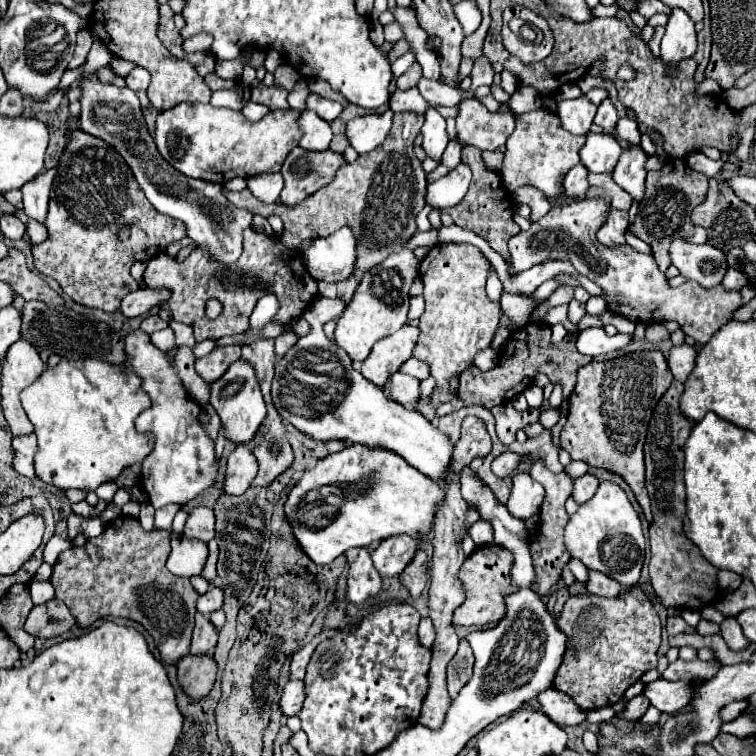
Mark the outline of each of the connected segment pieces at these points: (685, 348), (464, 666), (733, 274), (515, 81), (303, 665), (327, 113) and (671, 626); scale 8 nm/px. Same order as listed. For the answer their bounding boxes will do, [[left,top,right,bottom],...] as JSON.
[[667,345,697,383],[447,639,473,695],[722,269,749,291],[501,71,519,93],[291,641,319,679],[307,93,343,121],[665,615,697,635]]

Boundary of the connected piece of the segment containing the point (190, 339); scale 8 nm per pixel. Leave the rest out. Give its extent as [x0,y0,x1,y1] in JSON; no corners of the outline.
[169,320,196,353]

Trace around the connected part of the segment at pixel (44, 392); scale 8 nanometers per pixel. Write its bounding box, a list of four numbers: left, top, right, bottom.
[21,359,153,491]

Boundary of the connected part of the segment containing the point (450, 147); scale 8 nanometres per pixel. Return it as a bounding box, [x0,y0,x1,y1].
[441,138,462,169]

